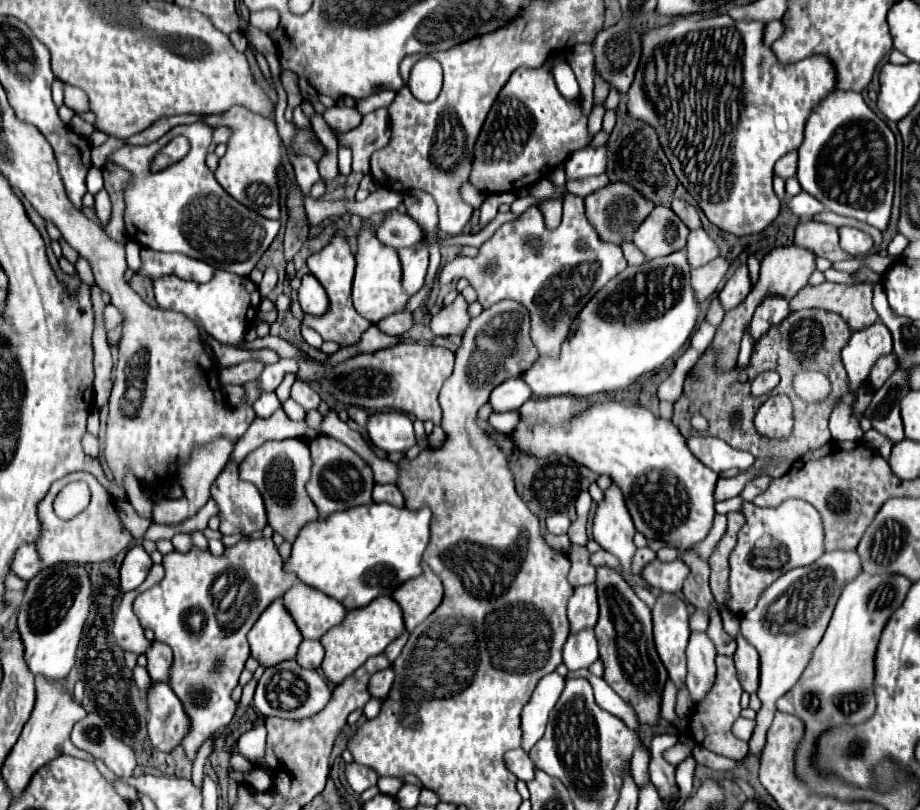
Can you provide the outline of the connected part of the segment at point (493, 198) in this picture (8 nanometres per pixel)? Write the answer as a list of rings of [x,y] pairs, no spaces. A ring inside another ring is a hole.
[[[492,193],[492,195],[486,195],[484,197],[484,203],[480,207],[480,225],[486,227],[486,223],[496,217],[500,203],[512,203],[512,201],[514,201],[514,195],[508,195],[508,193]]]

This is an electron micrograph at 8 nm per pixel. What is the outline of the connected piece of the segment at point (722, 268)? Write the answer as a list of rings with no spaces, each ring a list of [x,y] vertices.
[[[716,257],[716,261],[710,261],[704,267],[692,269],[692,289],[696,293],[698,301],[704,301],[708,297],[712,297],[712,293],[716,291],[720,279],[724,277],[724,273],[728,271],[728,261],[722,257]]]

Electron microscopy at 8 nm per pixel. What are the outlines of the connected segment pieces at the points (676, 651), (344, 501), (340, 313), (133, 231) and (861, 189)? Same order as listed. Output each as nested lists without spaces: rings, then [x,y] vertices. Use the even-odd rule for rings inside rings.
[[[662,593],[652,609],[656,651],[676,687],[685,685],[687,675],[686,651],[689,637],[689,612],[686,603],[676,595]]]
[[[318,435],[316,439],[310,441],[310,457],[312,457],[312,477],[308,479],[306,493],[318,509],[318,519],[326,519],[330,513],[336,511],[372,503],[372,489],[374,489],[372,469],[350,447],[332,437]]]
[[[336,233],[336,237],[320,251],[308,257],[308,269],[312,275],[318,277],[318,281],[322,283],[322,287],[328,293],[330,305],[328,305],[328,313],[324,313],[324,317],[304,317],[304,323],[310,325],[312,329],[316,329],[324,341],[334,341],[340,347],[350,347],[356,345],[362,337],[362,333],[368,329],[368,321],[356,313],[356,309],[352,307],[352,299],[350,299],[350,289],[352,289],[352,277],[354,277],[354,255],[348,247],[348,241],[344,237],[344,233]]]
[[[196,121],[190,125],[172,127],[150,145],[126,145],[112,155],[112,161],[118,161],[134,177],[132,185],[126,189],[126,231],[130,239],[136,239],[142,247],[164,253],[182,253],[202,259],[208,265],[214,265],[214,269],[250,275],[278,235],[280,221],[270,221],[256,213],[244,213],[244,205],[234,201],[220,187],[214,173],[206,167],[206,153],[212,143],[212,133],[214,129],[208,129],[202,121]],[[184,131],[190,139],[188,155],[158,173],[150,173],[148,167],[154,155],[174,135],[184,135]]]
[[[834,89],[812,109],[812,117],[808,117],[808,125],[804,125],[804,141],[798,149],[798,171],[796,177],[804,191],[820,199],[826,209],[854,217],[864,221],[880,231],[886,231],[892,211],[894,197],[894,165],[896,165],[896,139],[888,125],[870,111],[860,93],[848,93]]]

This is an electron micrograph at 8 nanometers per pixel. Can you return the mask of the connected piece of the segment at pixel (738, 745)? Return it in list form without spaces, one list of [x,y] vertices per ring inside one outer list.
[[[716,657],[716,681],[712,685],[712,689],[708,691],[708,697],[704,701],[700,701],[700,705],[696,705],[696,709],[692,711],[692,721],[694,721],[694,741],[702,747],[706,747],[708,751],[716,753],[716,755],[724,755],[730,759],[744,759],[748,753],[748,743],[740,741],[738,737],[734,737],[732,733],[732,723],[740,717],[740,695],[742,695],[742,687],[734,669],[734,661],[732,657]]]

